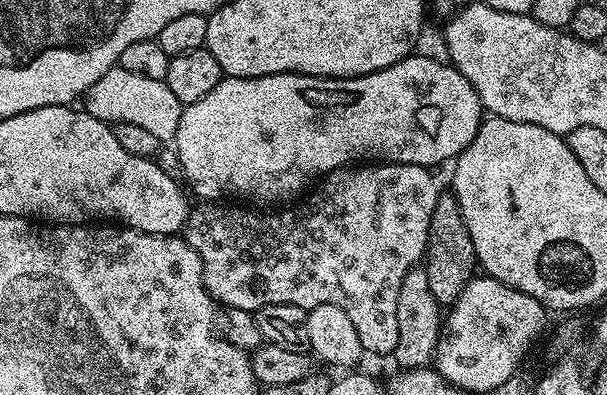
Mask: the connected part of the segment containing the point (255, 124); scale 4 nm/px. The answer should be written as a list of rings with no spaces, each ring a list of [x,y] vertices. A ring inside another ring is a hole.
[[[412,55],[393,63],[393,67],[385,67],[381,71],[373,71],[369,75],[360,77],[306,77],[300,73],[278,73],[277,75],[265,75],[264,77],[228,77],[223,80],[205,95],[205,99],[197,99],[197,103],[185,105],[181,115],[181,123],[177,123],[173,148],[181,159],[184,167],[186,184],[191,184],[190,192],[196,193],[199,199],[223,199],[226,193],[236,193],[239,197],[248,197],[251,201],[264,201],[264,206],[271,207],[274,201],[279,203],[291,203],[299,192],[304,192],[303,184],[307,177],[322,178],[331,173],[334,169],[342,169],[352,163],[390,163],[393,165],[421,165],[424,167],[436,167],[442,161],[454,162],[459,154],[473,143],[480,125],[485,120],[483,100],[473,91],[469,79],[461,75],[455,66],[446,60],[434,61],[431,57],[418,57]]]

